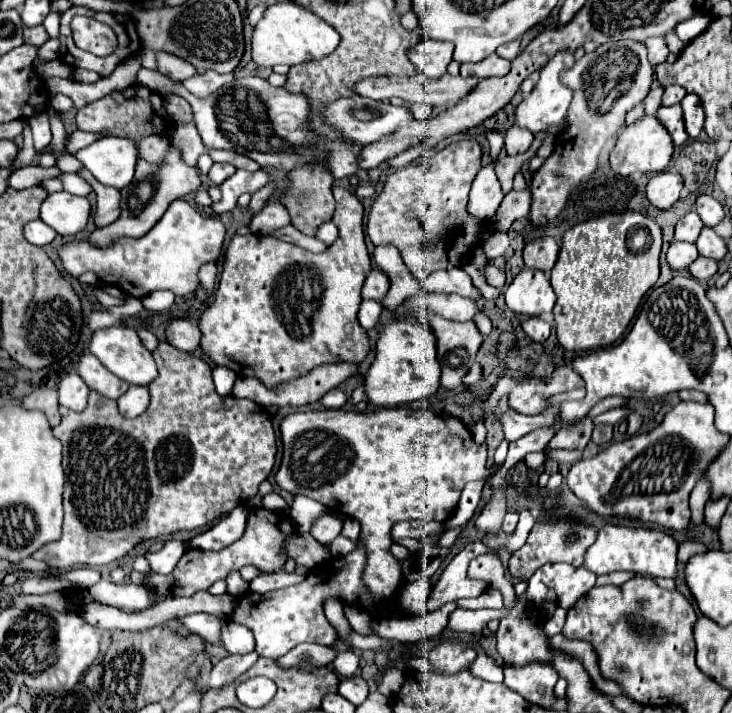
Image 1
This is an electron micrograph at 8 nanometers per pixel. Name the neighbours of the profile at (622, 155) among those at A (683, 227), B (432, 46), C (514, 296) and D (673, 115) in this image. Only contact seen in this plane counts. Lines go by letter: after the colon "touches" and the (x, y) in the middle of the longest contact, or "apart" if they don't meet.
A: apart
B: apart
C: apart
D: touches (667, 130)

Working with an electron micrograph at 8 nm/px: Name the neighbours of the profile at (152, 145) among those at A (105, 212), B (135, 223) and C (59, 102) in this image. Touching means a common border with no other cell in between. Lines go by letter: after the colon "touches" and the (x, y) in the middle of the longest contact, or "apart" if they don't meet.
A: apart
B: touches (156, 162)
C: apart

